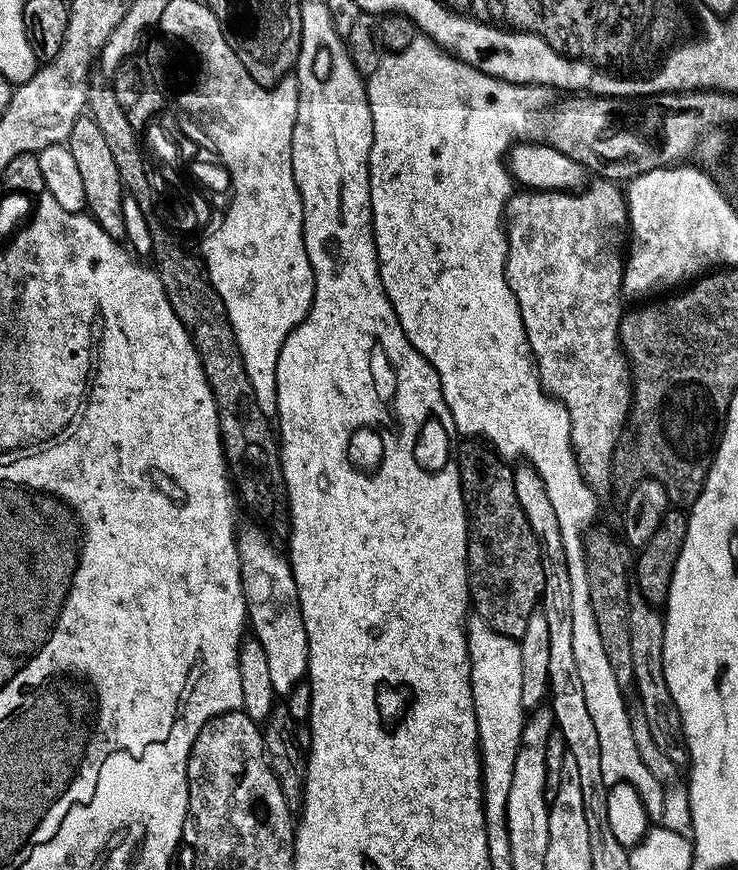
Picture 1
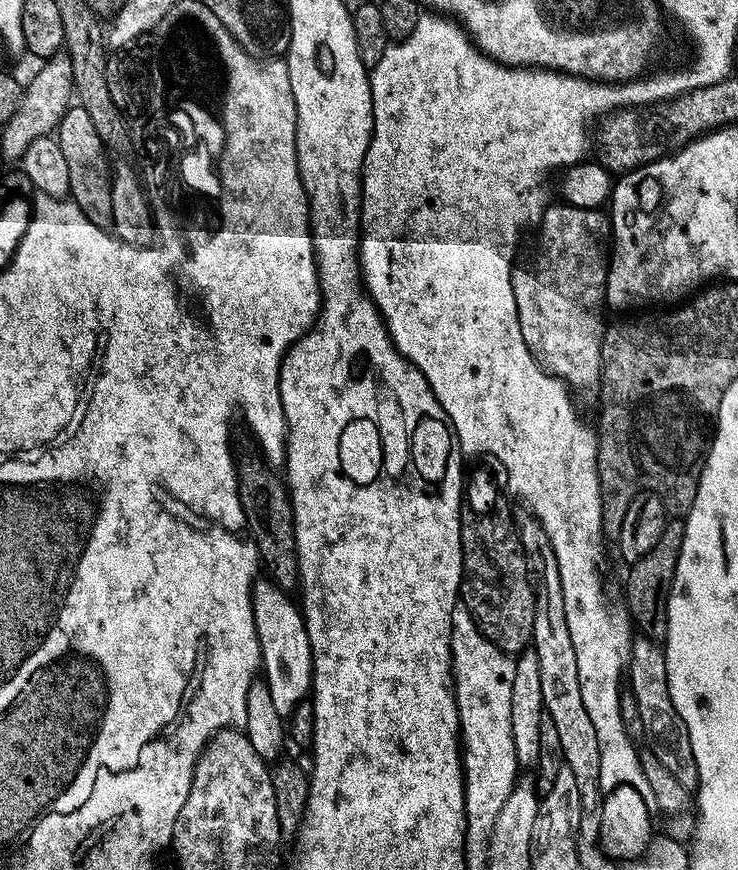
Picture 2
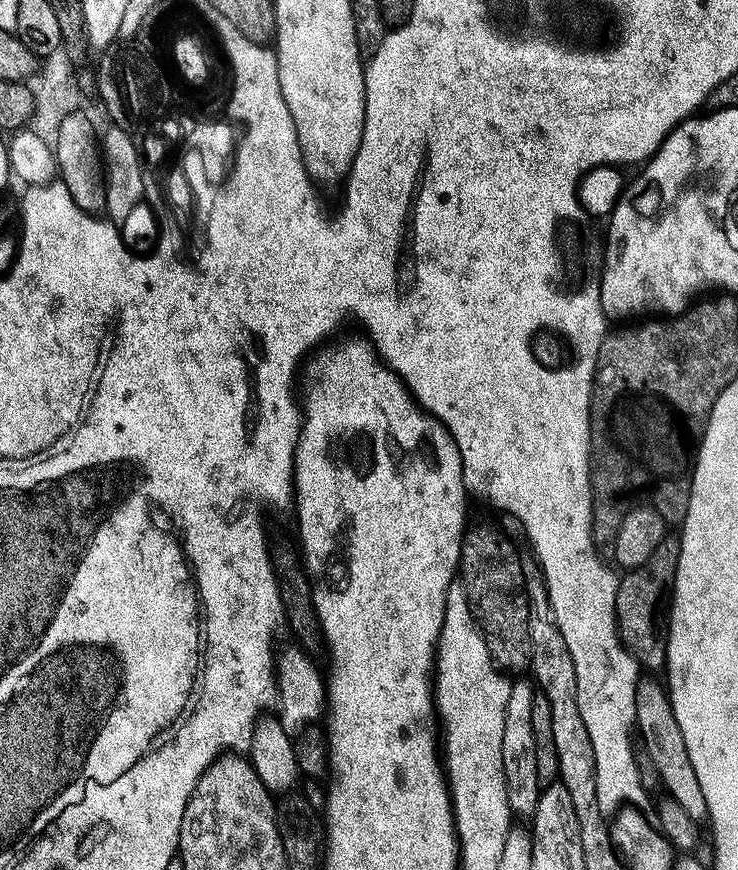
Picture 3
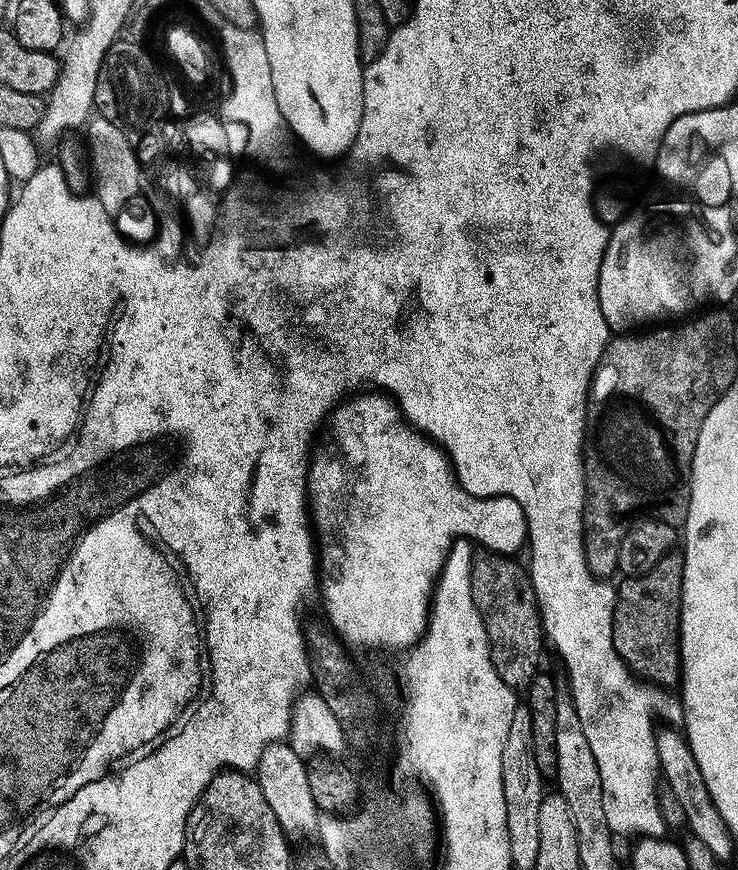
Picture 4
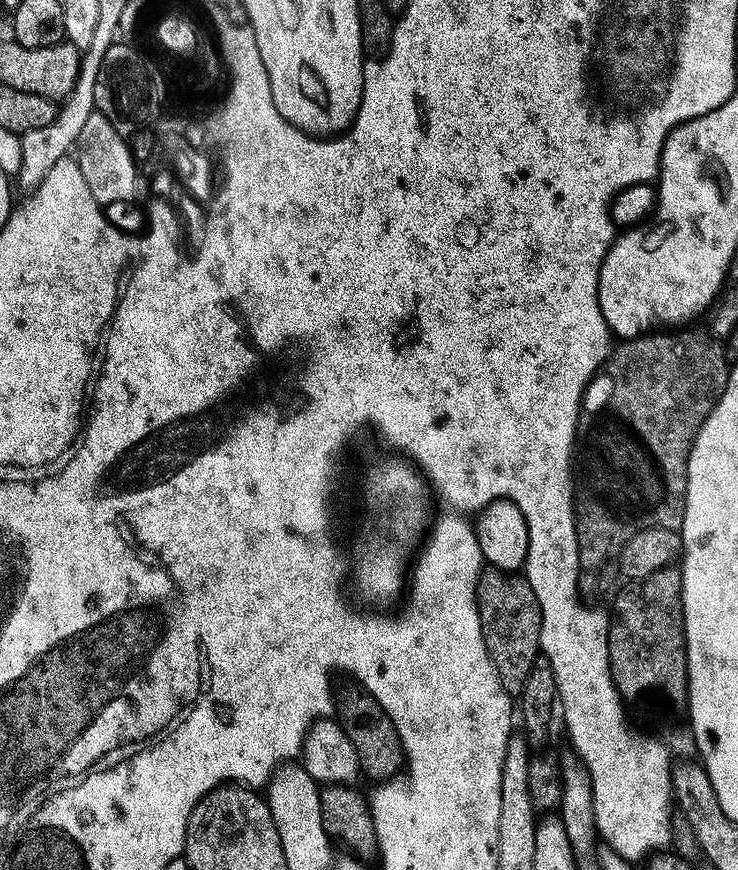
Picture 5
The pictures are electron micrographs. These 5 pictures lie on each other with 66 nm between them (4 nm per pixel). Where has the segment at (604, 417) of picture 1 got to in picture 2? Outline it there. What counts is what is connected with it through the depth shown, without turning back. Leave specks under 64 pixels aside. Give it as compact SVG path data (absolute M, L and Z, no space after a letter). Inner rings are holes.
M563 202L555 204L553 203L551 206L545 208L544 217L541 218L538 225L540 237L536 240L536 257L532 260L532 276L524 276L521 280L519 277L516 284L516 305L518 306L518 314L520 315L520 329L524 331L524 341L531 348L533 357L551 375L557 376L558 379L564 381L565 384L571 386L573 389L592 387L592 389L595 389L601 383L604 366L604 332L606 329L606 320L600 317L600 307L604 308L606 304L608 266L610 263L610 256L606 251L606 241L610 236L610 220L603 211L594 208L574 208L572 205Z

